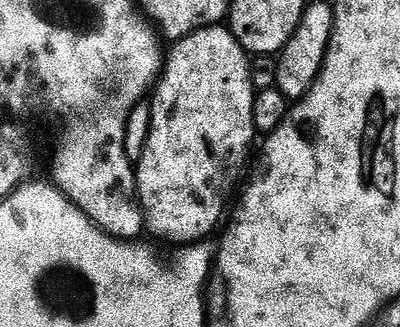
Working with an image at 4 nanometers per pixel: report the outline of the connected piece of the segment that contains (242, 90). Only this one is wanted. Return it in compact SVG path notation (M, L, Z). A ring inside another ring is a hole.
M227 26L200 27L184 39L175 40L171 47L172 52L167 52L162 74L150 99L150 137L142 157L134 164L136 198L140 201L149 236L157 235L175 245L191 245L207 240L208 234L216 226L219 228L225 218L224 206L248 163L252 142L258 139L254 125L257 88L252 87L249 52L232 36Z

